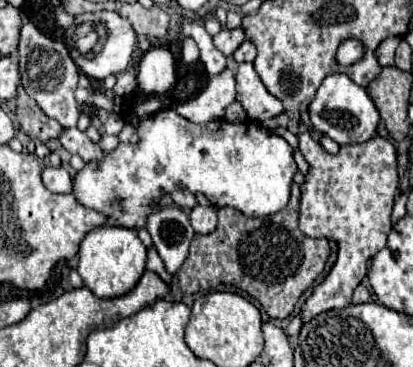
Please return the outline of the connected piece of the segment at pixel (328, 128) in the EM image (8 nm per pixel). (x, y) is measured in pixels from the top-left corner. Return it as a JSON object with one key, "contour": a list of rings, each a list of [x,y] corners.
{"contour":[[[331,73],[323,79],[315,99],[309,105],[309,117],[317,131],[331,137],[339,145],[357,145],[377,135],[379,111],[367,95],[365,87],[353,83],[345,73]]]}

